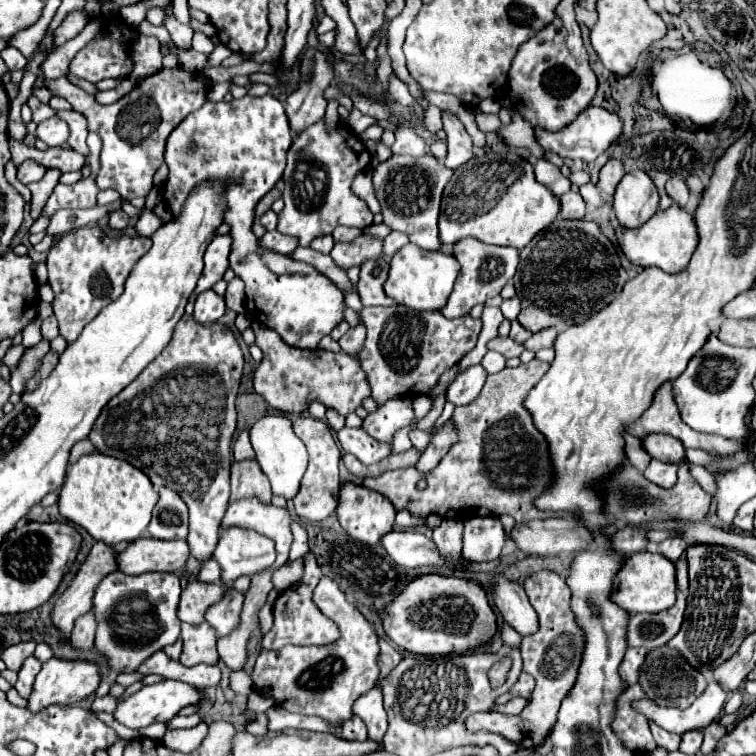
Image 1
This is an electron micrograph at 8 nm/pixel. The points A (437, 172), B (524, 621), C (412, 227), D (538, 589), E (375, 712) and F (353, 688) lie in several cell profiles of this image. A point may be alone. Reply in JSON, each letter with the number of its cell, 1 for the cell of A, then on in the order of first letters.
{"A":1,"B":2,"C":1,"D":3,"E":4,"F":5}

